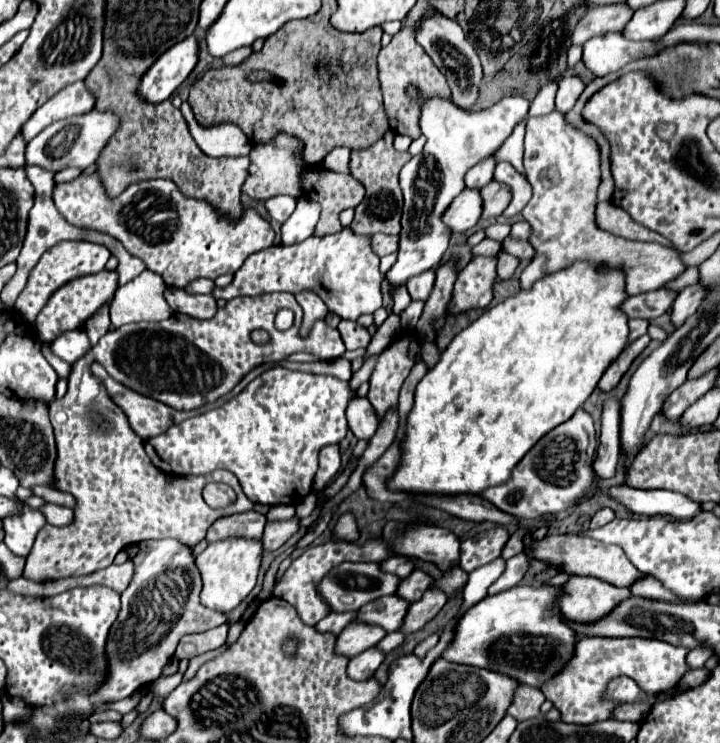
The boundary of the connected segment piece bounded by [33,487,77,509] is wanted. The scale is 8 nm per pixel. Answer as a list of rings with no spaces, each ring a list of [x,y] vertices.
[[[33,487],[33,493],[43,497],[45,501],[49,503],[57,503],[57,505],[65,505],[69,509],[75,507],[75,497],[71,493],[65,493],[65,491],[59,491],[59,489],[51,489],[51,487]]]

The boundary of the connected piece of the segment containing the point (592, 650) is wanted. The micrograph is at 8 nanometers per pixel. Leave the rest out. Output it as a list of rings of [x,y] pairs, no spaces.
[[[581,637],[569,665],[565,665],[565,669],[557,677],[547,681],[541,691],[555,705],[555,709],[561,711],[561,721],[591,725],[595,721],[609,719],[613,707],[617,707],[615,703],[603,701],[603,689],[607,681],[617,675],[629,675],[647,693],[661,693],[665,689],[675,687],[683,673],[689,671],[685,655],[685,647],[675,647],[665,641],[655,643],[655,639]]]

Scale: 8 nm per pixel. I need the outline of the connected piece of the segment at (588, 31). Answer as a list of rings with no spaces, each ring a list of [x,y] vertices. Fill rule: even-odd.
[[[625,3],[595,7],[577,23],[577,27],[571,35],[571,45],[583,45],[585,41],[589,41],[591,37],[601,35],[601,33],[621,31],[625,27],[625,23],[631,19],[631,15],[633,15],[633,11]]]

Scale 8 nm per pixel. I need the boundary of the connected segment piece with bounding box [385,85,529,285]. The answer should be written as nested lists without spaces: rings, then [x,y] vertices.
[[[407,85],[407,97],[421,105],[419,127],[427,137],[427,143],[423,153],[413,157],[399,175],[405,207],[399,233],[399,257],[385,275],[391,285],[405,283],[409,277],[415,277],[441,261],[451,235],[441,223],[441,215],[465,189],[465,173],[485,157],[493,155],[529,113],[529,101],[525,97],[505,97],[493,107],[481,111],[461,109],[459,105],[453,105],[451,97],[423,97],[415,85]]]

